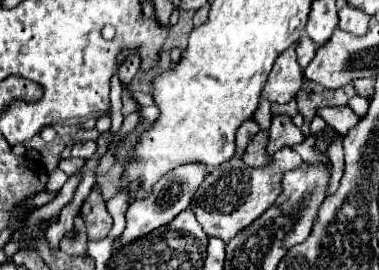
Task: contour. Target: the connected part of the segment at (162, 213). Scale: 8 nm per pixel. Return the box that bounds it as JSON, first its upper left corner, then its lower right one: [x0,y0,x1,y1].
[114,162,208,246]

